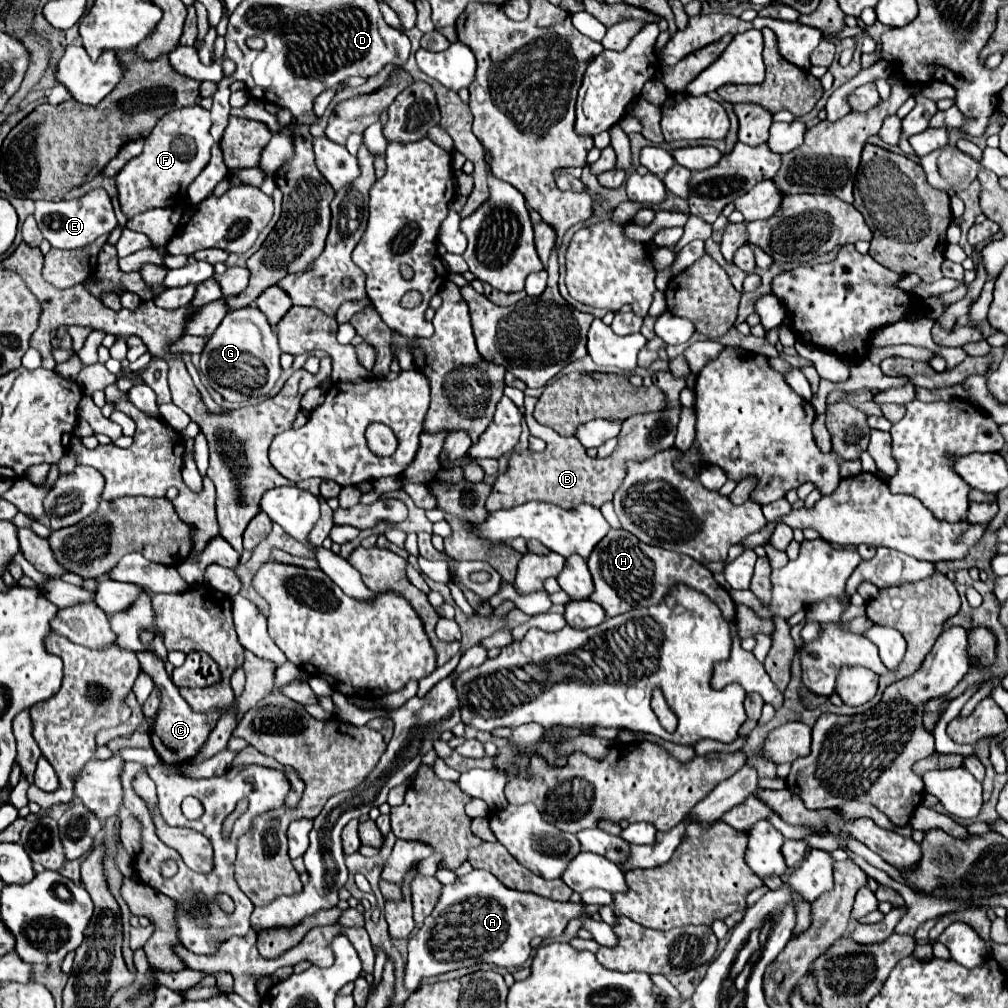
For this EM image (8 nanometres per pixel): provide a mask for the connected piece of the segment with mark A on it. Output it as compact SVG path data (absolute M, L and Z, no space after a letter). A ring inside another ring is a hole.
M475 869L469 875L457 877L455 883L443 887L443 893L441 893L433 913L429 917L425 917L423 927L417 931L415 937L411 937L407 971L405 971L405 981L403 981L405 989L415 991L421 983L419 979L423 979L423 977L433 977L433 975L439 975L445 971L471 967L477 963L493 963L493 965L507 967L507 969L519 969L529 959L529 953L531 953L529 943L533 937L543 937L543 939L559 937L571 919L579 919L583 923L583 929L587 929L599 945L607 945L607 947L615 945L615 933L611 931L611 925L607 925L603 921L593 921L585 913L585 905L581 901L579 903L551 901L551 899L539 897L535 893L509 889L493 873L489 873L485 869Z

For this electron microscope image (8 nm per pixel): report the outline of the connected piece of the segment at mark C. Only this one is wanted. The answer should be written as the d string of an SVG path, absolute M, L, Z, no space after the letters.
M143 649L143 651L137 651L137 659L141 663L141 669L153 677L155 685L161 689L163 697L161 697L161 713L159 713L159 719L155 721L155 727L151 731L151 741L153 741L153 747L157 751L157 755L165 761L165 763L183 763L191 757L197 755L199 747L203 745L203 741L207 739L207 735L211 733L211 729L215 727L219 715L197 715L195 711L191 711L191 707L183 701L183 697L179 695L177 687L173 685L173 681L169 679L167 671L165 671L165 661L159 659L155 655L155 651L151 649Z

